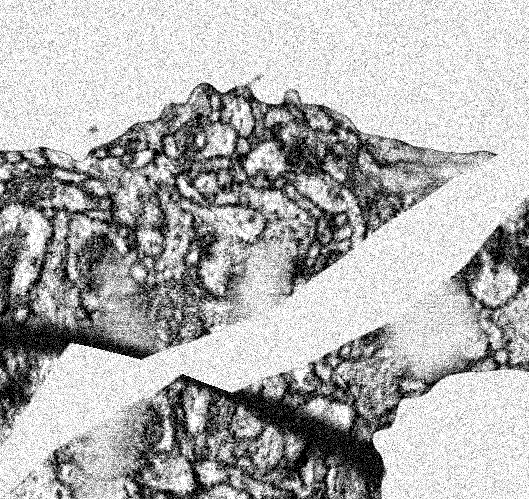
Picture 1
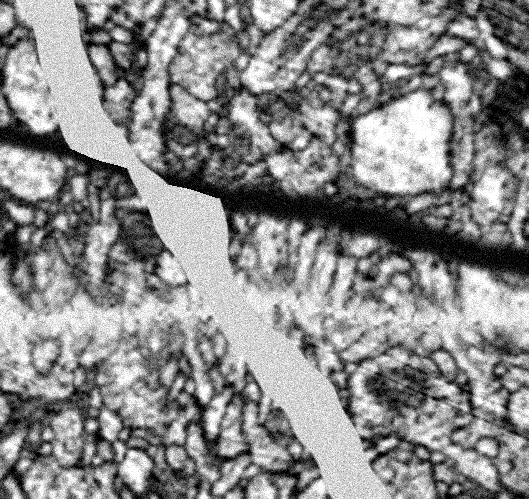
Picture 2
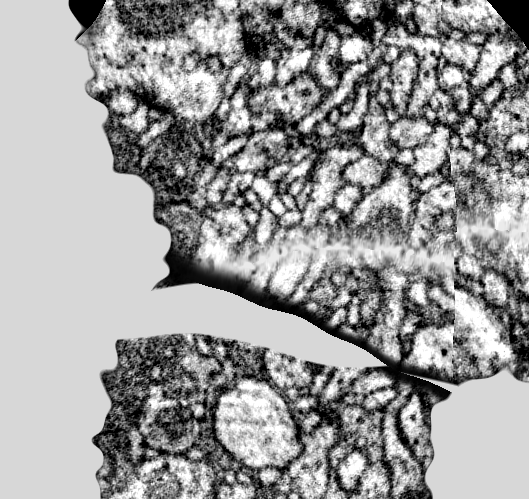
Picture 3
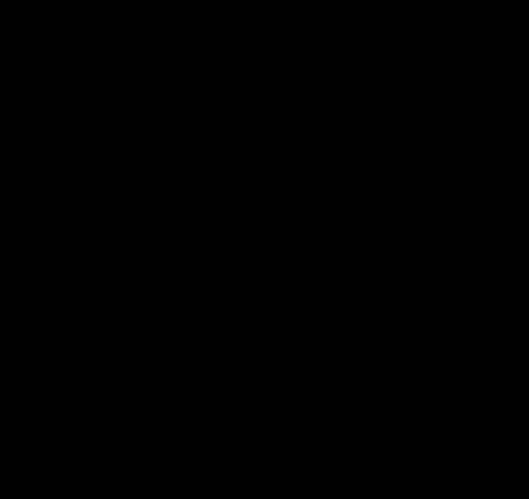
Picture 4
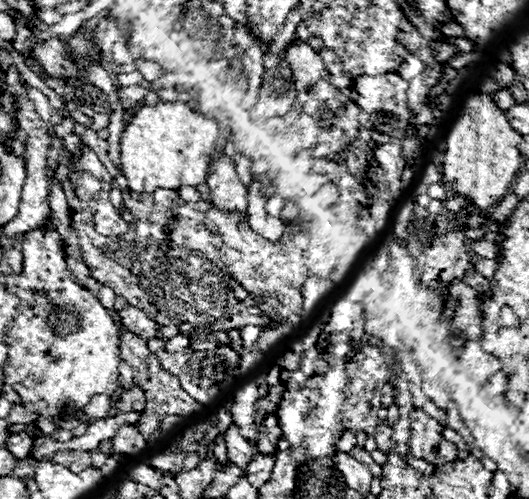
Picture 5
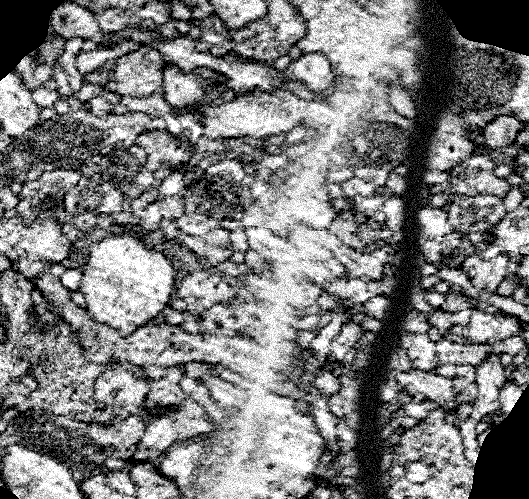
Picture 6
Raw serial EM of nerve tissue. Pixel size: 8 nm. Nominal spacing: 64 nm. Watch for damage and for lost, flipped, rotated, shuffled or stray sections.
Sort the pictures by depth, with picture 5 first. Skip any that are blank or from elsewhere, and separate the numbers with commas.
5, 1, 2, 6, 3

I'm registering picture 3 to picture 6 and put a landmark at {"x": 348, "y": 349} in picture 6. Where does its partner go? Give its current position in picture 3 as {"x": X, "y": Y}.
{"x": 388, "y": 266}

